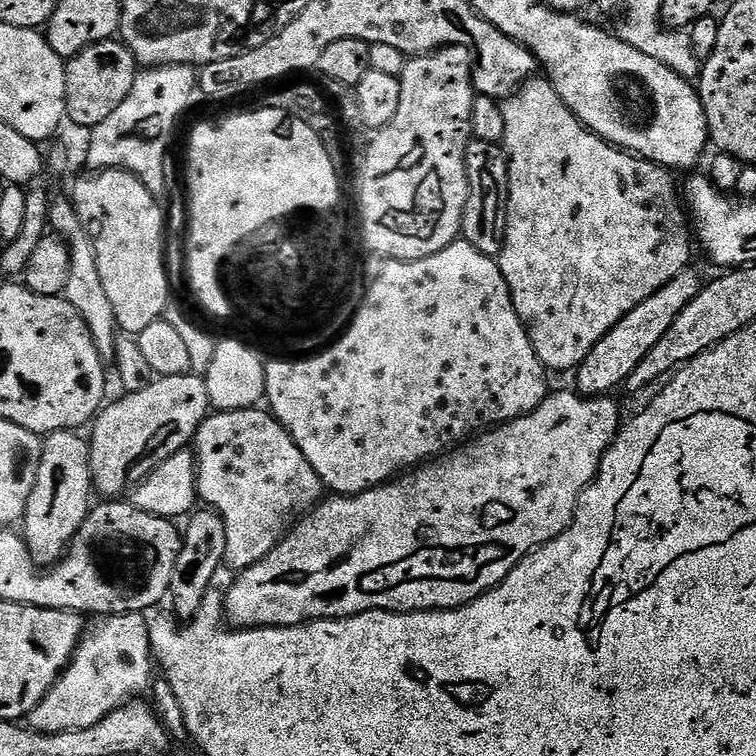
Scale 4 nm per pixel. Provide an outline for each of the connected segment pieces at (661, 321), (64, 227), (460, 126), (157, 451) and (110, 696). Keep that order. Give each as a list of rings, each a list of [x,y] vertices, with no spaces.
[[[685,270],[650,298],[644,299],[629,314],[624,315],[611,331],[595,344],[594,350],[576,370],[574,386],[577,393],[583,396],[602,396],[613,393],[614,388],[627,383],[635,366],[642,362],[642,358],[654,348],[662,335],[670,330],[675,318],[697,297],[701,287],[702,280],[699,280],[692,270]]]
[[[53,199],[48,222],[51,231],[68,245],[68,251],[72,254],[70,278],[66,282],[63,297],[70,302],[70,306],[74,306],[74,310],[78,310],[78,314],[82,314],[94,338],[94,346],[98,346],[100,357],[106,362],[115,361],[116,341],[120,327],[114,318],[114,309],[106,295],[106,289],[102,287],[102,277],[98,275],[98,258],[94,254],[94,242],[88,236],[88,231],[84,228],[84,223],[81,222],[80,215],[77,214],[71,199]]]
[[[458,46],[439,48],[437,52],[427,52],[425,56],[411,57],[405,63],[399,77],[402,86],[402,98],[398,101],[398,110],[394,113],[394,118],[390,118],[388,125],[373,135],[376,137],[373,138],[372,145],[365,150],[364,161],[360,164],[360,216],[364,219],[362,240],[366,248],[366,243],[368,243],[369,250],[384,256],[385,261],[421,260],[430,254],[438,254],[438,250],[450,246],[461,235],[460,223],[464,217],[466,202],[468,201],[468,171],[464,161],[464,152],[474,139],[472,135],[472,111],[478,95],[476,89],[472,87],[472,55],[465,48]]]
[[[189,374],[184,376],[161,376],[153,379],[150,386],[146,386],[146,390],[138,390],[121,395],[121,400],[116,400],[112,405],[101,407],[98,415],[95,417],[94,423],[91,425],[92,436],[90,435],[90,443],[88,445],[88,453],[90,454],[90,462],[92,463],[92,482],[97,493],[100,492],[104,498],[120,498],[125,494],[131,493],[136,485],[141,484],[150,473],[154,471],[162,462],[166,462],[166,458],[170,458],[174,454],[185,451],[195,441],[196,432],[202,426],[202,422],[210,415],[210,405],[208,402],[208,391],[204,385],[204,376],[200,374]]]
[[[138,612],[110,616],[97,623],[100,625],[93,632],[91,629],[80,641],[72,655],[72,663],[33,709],[30,715],[32,731],[58,734],[70,730],[86,730],[102,722],[106,714],[135,701],[139,692],[147,693],[154,680],[149,623],[149,617]]]

